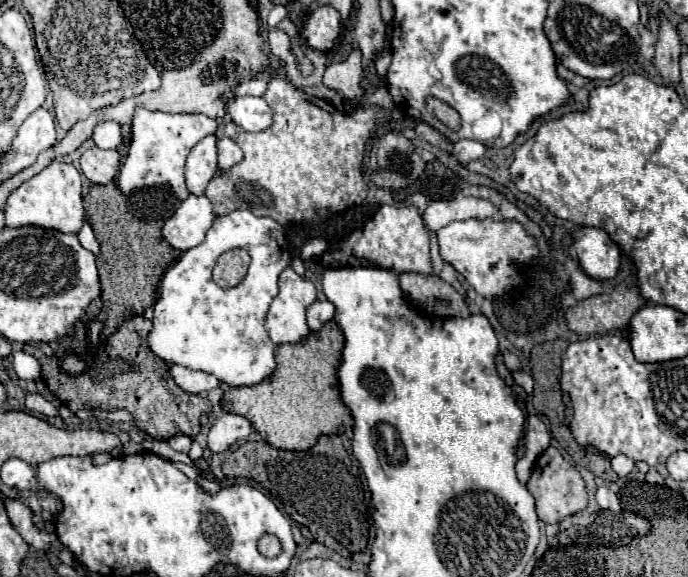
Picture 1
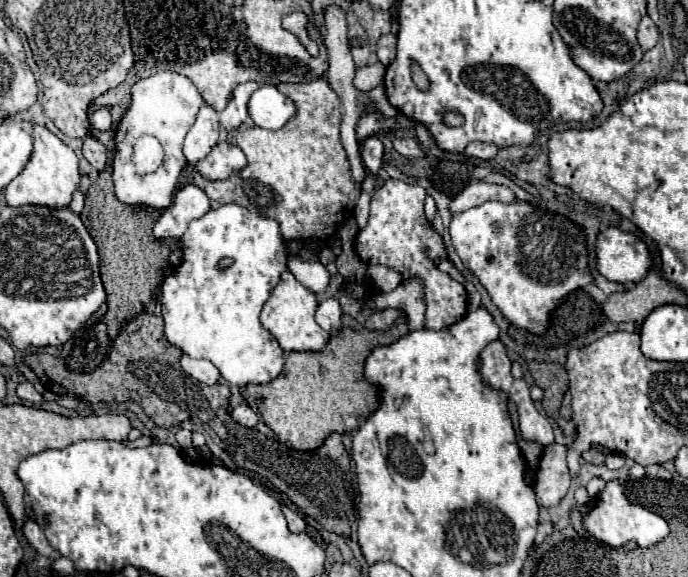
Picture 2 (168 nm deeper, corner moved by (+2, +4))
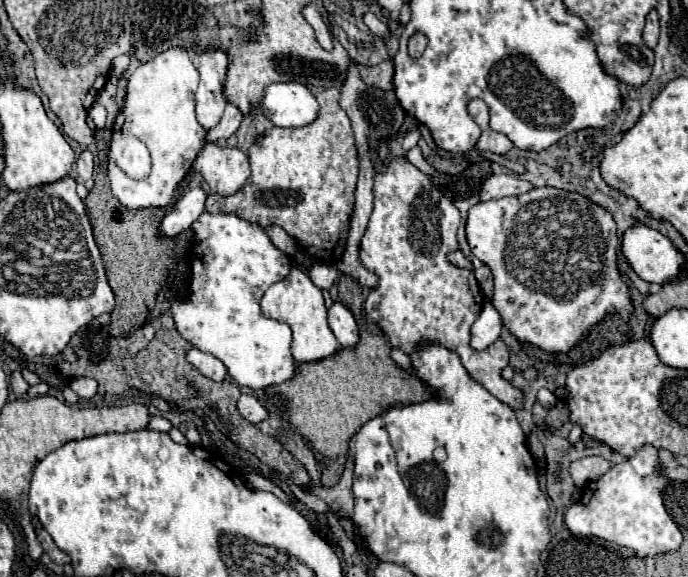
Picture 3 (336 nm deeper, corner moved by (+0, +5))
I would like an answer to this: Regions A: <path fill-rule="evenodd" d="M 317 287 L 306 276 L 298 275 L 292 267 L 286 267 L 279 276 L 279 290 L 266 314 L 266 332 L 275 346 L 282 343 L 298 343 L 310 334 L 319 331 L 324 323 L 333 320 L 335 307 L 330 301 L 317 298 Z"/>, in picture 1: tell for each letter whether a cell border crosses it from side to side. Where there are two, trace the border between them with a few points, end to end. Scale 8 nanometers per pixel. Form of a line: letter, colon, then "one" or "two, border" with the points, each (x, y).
A: two, border (315, 300), (304, 310), (305, 321), (311, 330)

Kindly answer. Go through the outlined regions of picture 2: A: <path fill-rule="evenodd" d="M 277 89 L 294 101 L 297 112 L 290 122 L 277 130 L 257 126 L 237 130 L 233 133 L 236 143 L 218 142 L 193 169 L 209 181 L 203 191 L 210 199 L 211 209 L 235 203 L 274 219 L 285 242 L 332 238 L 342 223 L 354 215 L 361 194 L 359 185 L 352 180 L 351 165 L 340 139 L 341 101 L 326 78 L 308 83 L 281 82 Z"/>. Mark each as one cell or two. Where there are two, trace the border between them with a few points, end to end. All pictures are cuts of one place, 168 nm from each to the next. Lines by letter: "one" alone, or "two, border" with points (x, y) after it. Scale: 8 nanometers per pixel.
A: two, border (234, 143), (247, 162), (227, 178), (209, 182)

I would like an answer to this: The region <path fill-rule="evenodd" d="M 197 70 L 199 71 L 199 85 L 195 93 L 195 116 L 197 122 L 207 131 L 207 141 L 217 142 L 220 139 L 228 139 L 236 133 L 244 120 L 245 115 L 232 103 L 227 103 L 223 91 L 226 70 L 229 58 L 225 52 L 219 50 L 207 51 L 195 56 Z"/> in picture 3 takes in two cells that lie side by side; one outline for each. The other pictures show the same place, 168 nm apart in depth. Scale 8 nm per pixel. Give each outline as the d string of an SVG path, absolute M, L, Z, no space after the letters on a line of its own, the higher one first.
M219 50L195 56L199 71L199 85L195 93L195 116L206 131L218 125L226 109L223 84L229 58Z
M227 103L224 114L218 125L207 131L207 141L217 142L220 139L228 139L236 133L244 120L245 115L240 112L241 110L235 107L232 103Z

